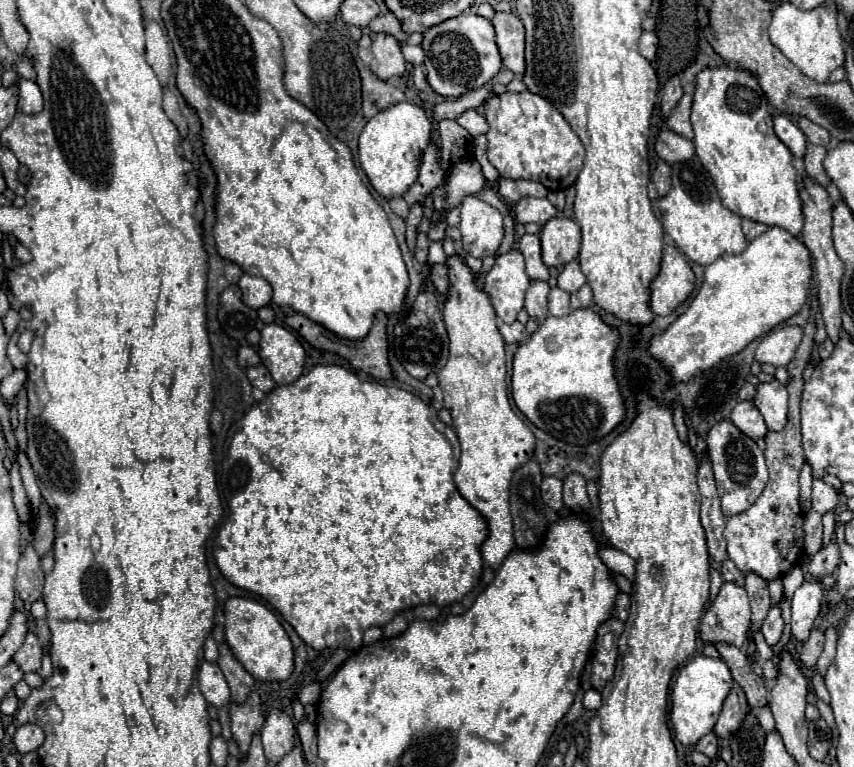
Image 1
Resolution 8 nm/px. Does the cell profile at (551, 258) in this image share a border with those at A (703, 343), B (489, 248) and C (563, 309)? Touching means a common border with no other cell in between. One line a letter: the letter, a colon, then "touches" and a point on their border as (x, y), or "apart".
A: apart
B: apart
C: apart

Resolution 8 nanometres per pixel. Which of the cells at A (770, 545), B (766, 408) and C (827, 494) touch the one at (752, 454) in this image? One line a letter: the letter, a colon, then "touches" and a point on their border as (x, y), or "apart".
A: touches (761, 491)
B: apart
C: apart

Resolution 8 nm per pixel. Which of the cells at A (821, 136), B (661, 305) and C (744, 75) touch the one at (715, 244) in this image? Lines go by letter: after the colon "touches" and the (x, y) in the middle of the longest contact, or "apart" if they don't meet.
A: apart
B: touches (681, 252)
C: touches (716, 188)

